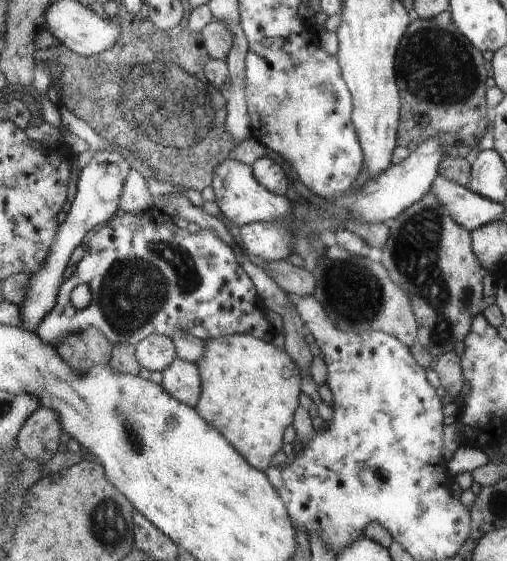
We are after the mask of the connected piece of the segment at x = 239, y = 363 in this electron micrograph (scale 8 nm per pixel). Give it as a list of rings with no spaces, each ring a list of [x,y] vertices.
[[[233,334],[213,338],[205,344],[205,354],[199,360],[199,370],[203,370],[203,402],[199,402],[197,407],[199,414],[216,427],[251,466],[265,472],[271,466],[275,452],[281,450],[283,432],[293,422],[293,412],[297,410],[302,374],[294,359],[285,350],[255,335]]]

